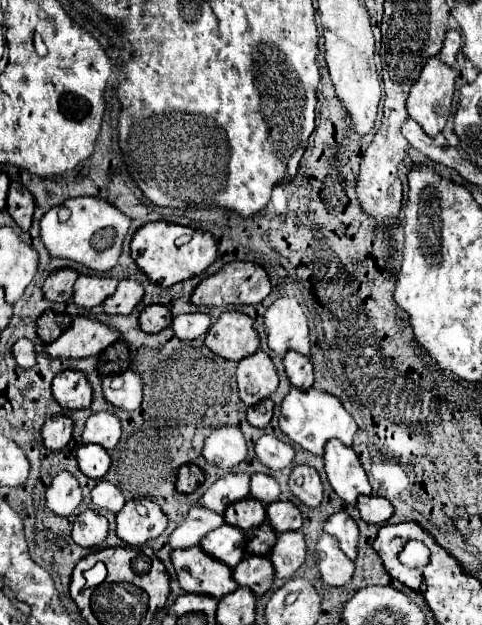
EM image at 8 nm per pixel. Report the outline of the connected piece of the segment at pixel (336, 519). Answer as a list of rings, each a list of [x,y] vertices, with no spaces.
[[[335,513],[327,519],[325,523],[325,533],[333,535],[341,547],[341,551],[353,561],[357,557],[357,539],[359,539],[359,529],[357,523],[347,515],[347,513]]]

